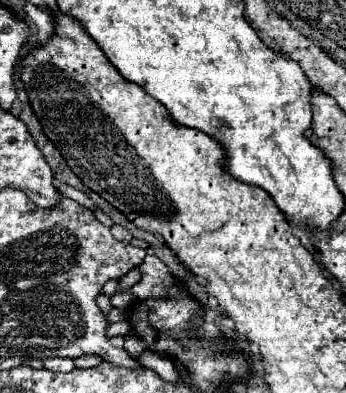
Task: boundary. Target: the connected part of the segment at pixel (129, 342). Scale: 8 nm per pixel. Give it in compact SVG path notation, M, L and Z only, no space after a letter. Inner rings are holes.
M128 334L125 336L124 349L131 357L135 358L145 350L145 347L138 337Z

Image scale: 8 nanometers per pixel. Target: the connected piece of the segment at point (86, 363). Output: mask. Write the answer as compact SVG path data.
M92 354L81 356L73 360L75 367L79 369L87 369L98 366L102 361L102 358Z

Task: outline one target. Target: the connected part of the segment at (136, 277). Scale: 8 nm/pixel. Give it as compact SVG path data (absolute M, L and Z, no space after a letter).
M133 268L133 272L131 272L129 276L123 276L123 278L119 280L119 284L117 284L117 292L111 296L111 304L113 304L115 308L127 308L127 306L131 304L131 298L133 298L131 286L137 284L139 280L141 280L139 268Z

